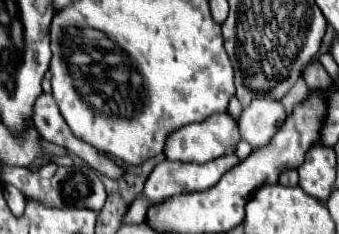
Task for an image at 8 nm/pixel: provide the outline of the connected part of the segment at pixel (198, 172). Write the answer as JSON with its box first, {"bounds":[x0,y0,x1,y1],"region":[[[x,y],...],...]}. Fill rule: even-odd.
{"bounds":[143,154,239,202],"region":[[[235,154],[221,156],[205,164],[163,160],[149,174],[143,192],[153,202],[165,202],[167,198],[177,194],[201,192],[215,186],[221,180],[221,176],[237,164],[239,158]]]}

